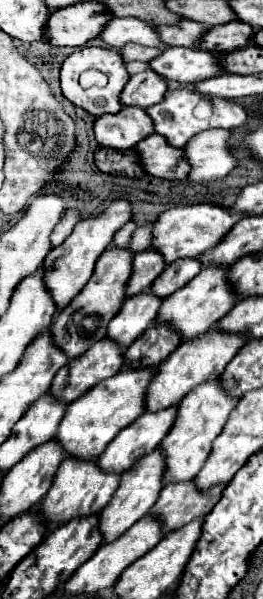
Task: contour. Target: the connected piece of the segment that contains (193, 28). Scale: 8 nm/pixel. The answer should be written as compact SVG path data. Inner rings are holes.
M180 20L180 24L156 28L160 34L160 40L164 40L166 46L194 46L200 42L202 34L208 30L208 26L192 20Z

